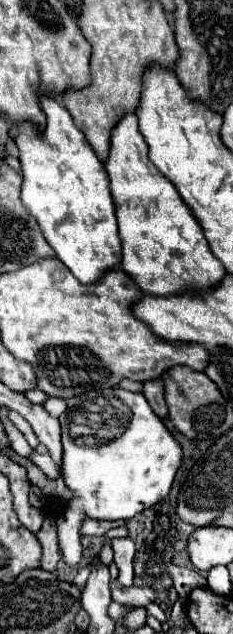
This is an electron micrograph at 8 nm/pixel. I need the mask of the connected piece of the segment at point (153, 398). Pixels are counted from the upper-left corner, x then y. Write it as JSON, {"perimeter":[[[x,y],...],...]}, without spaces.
{"perimeter":[[[151,379],[143,383],[143,395],[153,407],[153,411],[163,419],[167,415],[167,405],[163,399],[163,381],[161,379]]]}

